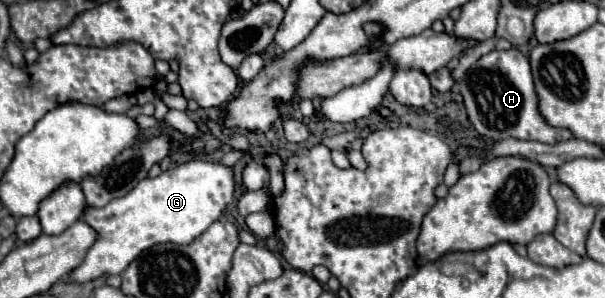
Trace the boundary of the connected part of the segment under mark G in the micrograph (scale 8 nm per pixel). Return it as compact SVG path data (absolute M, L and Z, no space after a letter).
M190 160L168 172L162 172L156 178L144 178L126 196L108 202L104 208L90 208L84 212L84 220L98 232L98 240L88 250L84 262L70 274L70 280L88 282L102 274L122 274L124 268L134 258L140 256L140 252L148 250L154 244L162 244L162 242L190 244L190 242L194 242L194 238L198 238L202 232L206 232L208 226L222 216L226 206L234 200L234 192L236 192L234 170L230 166L208 162L208 160Z

